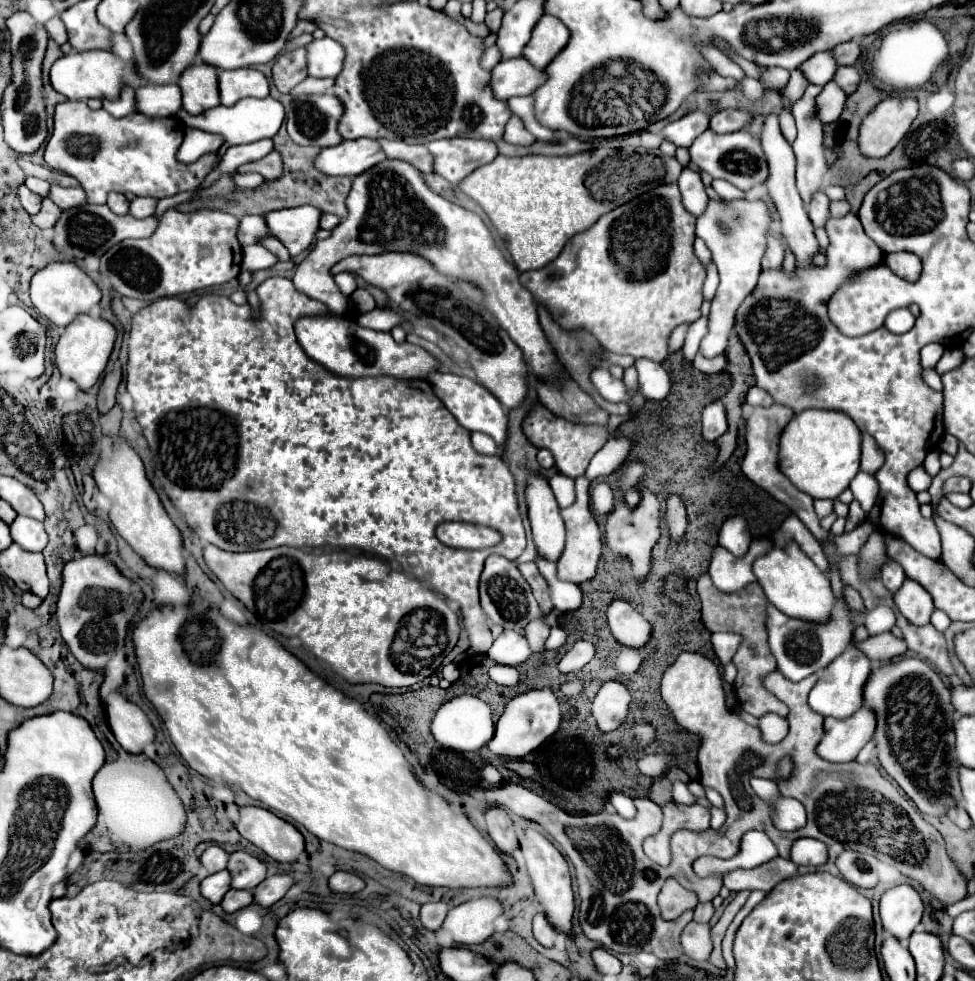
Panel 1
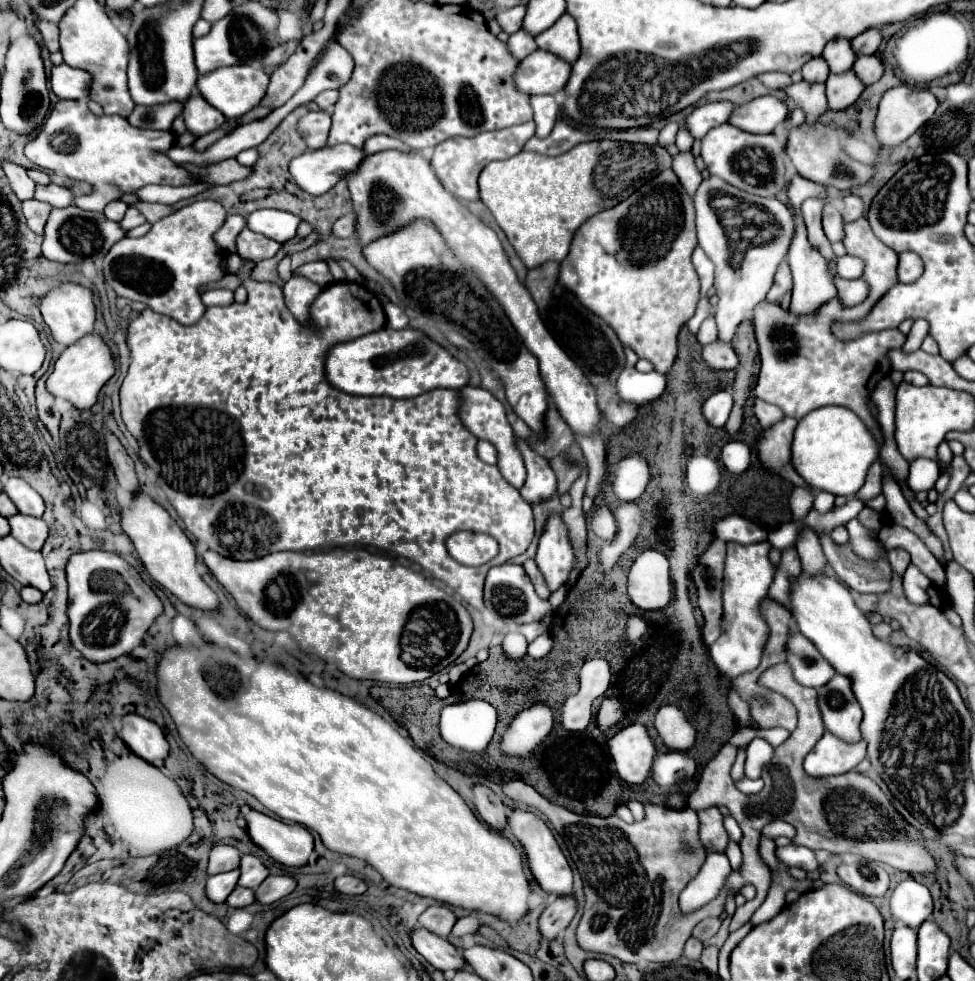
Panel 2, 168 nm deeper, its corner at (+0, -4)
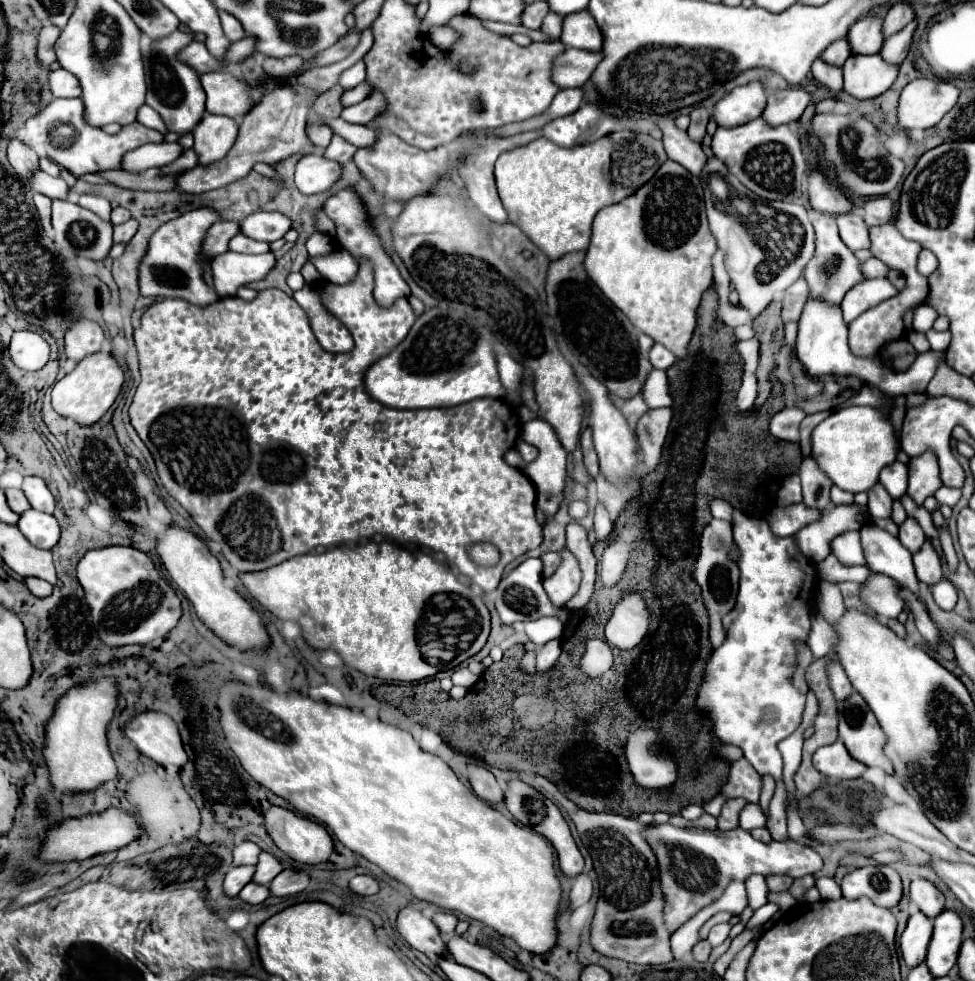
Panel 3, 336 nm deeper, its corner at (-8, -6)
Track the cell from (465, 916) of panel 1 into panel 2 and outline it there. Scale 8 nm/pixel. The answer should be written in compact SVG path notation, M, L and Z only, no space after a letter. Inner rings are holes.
M462 917L456 921L454 929L452 929L452 935L456 937L462 937L466 933L476 933L476 929L480 927L480 923L474 919L474 917Z

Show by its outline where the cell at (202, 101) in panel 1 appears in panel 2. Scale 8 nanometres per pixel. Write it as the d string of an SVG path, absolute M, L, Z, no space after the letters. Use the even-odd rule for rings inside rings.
M196 93L184 103L182 115L184 115L188 131L196 139L218 129L226 121L226 117L218 109L212 109L212 105L208 105L206 101L200 101L200 97L196 97Z

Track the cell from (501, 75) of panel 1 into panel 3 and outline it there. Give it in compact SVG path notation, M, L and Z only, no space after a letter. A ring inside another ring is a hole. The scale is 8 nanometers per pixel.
M566 49L554 59L552 81L560 89L582 87L592 75L592 71L596 69L596 65L600 63L600 59L602 59L600 51L590 53L590 51L580 51L580 49Z

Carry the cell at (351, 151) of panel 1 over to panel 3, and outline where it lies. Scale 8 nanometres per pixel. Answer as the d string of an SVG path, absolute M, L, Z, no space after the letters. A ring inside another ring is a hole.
M322 153L306 155L296 165L296 187L306 193L322 193L328 191L342 173L342 165L330 159L324 159Z

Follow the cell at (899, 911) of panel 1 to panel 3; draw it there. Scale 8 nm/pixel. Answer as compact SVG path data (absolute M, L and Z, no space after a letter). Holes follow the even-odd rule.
M916 879L910 885L910 901L924 911L924 915L930 915L934 919L944 911L944 895L926 879Z

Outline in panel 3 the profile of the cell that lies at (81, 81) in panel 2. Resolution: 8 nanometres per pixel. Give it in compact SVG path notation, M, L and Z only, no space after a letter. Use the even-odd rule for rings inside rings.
M64 69L50 71L50 89L54 97L80 97L80 81Z

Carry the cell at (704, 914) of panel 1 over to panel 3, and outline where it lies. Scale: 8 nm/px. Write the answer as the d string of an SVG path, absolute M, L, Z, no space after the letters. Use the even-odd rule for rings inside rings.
M724 923L724 925L716 925L716 927L712 927L710 929L710 935L708 935L708 941L710 941L710 945L712 947L716 947L716 945L720 945L726 937L728 937L728 931L730 931L730 923Z

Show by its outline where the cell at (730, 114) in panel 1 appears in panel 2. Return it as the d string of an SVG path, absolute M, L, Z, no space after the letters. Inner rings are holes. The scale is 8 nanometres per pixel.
M764 95L752 99L746 105L736 107L736 113L732 113L730 123L740 129L746 129L748 133L772 133L774 127L786 117L786 103L774 95Z

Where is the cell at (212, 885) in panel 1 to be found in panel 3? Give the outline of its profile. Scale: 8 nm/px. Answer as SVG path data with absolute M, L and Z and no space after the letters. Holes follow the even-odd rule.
M232 867L224 879L224 893L228 897L236 897L240 893L240 887L252 881L252 875L254 867Z

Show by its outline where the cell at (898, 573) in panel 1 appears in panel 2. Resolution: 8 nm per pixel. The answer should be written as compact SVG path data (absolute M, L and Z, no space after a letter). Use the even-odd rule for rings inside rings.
M892 549L892 551L888 551L888 561L892 565L892 571L902 575L906 571L906 567L910 565L910 553L906 549Z

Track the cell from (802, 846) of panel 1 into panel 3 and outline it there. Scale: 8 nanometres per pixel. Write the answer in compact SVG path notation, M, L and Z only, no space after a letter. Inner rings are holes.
M668 823L656 825L648 829L646 839L658 857L660 867L660 881L666 899L666 925L668 931L676 931L684 921L688 921L696 911L704 905L712 903L716 897L722 895L724 887L732 879L744 881L752 873L760 875L776 875L784 873L792 879L804 875L816 875L822 869L822 857L812 847L802 847L794 841L770 841L762 843L756 841L744 829L732 831L708 831L700 827L686 827L678 829Z

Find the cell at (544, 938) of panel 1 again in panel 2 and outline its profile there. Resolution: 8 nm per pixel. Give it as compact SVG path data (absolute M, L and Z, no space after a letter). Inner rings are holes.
M564 895L556 897L542 913L540 917L540 933L546 939L554 939L560 929L564 929L572 917L576 915L576 897L574 895Z

